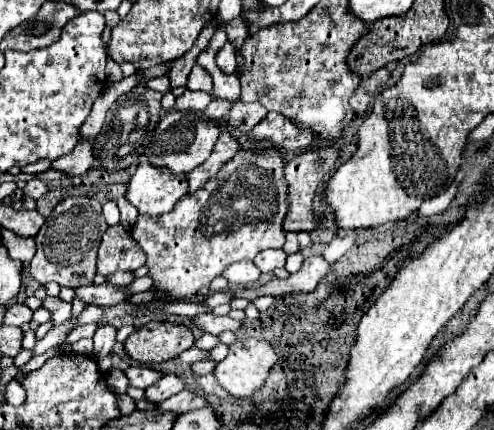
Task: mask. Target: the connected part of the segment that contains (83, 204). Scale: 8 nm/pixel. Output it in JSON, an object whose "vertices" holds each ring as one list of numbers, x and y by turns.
{"vertices":[[66,196,36,234,36,256,30,260,30,274,40,284,58,282,68,288,92,284,96,276,98,246,106,228,108,224,102,216,100,202,84,196]]}

